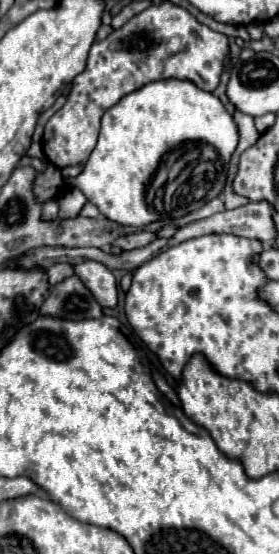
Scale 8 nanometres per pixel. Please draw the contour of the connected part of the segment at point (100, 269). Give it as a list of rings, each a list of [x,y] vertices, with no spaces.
[[[85,260],[81,264],[75,264],[73,270],[103,308],[117,306],[117,282],[105,264],[95,260]]]

